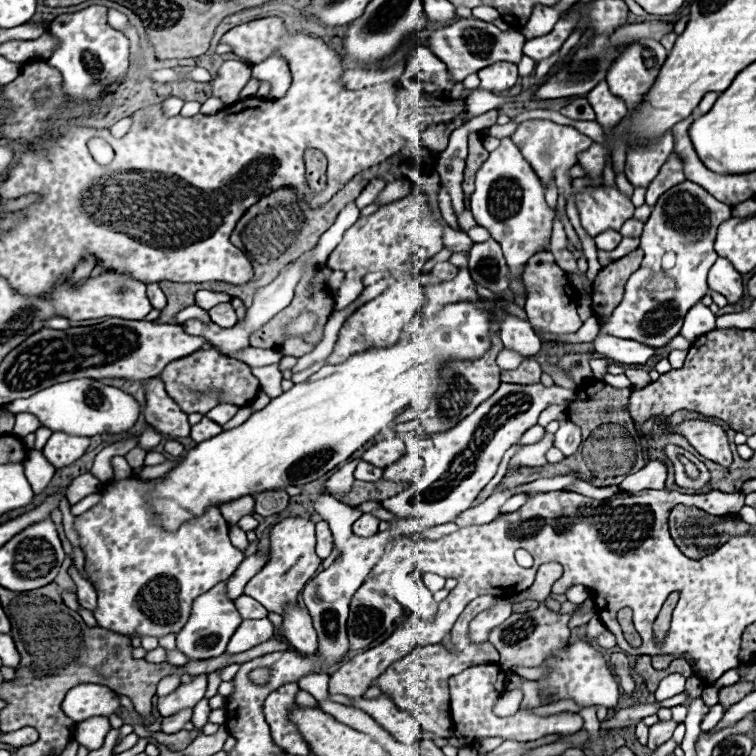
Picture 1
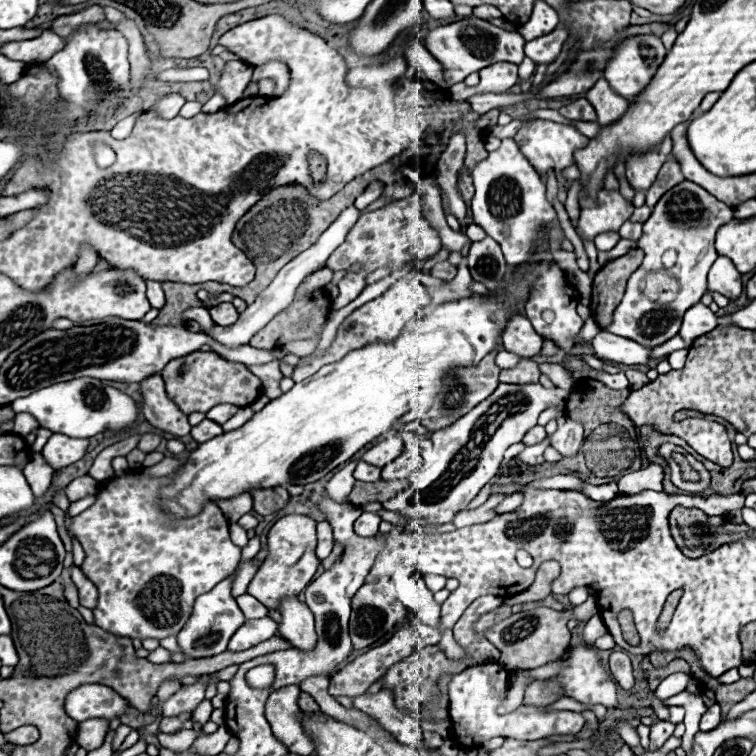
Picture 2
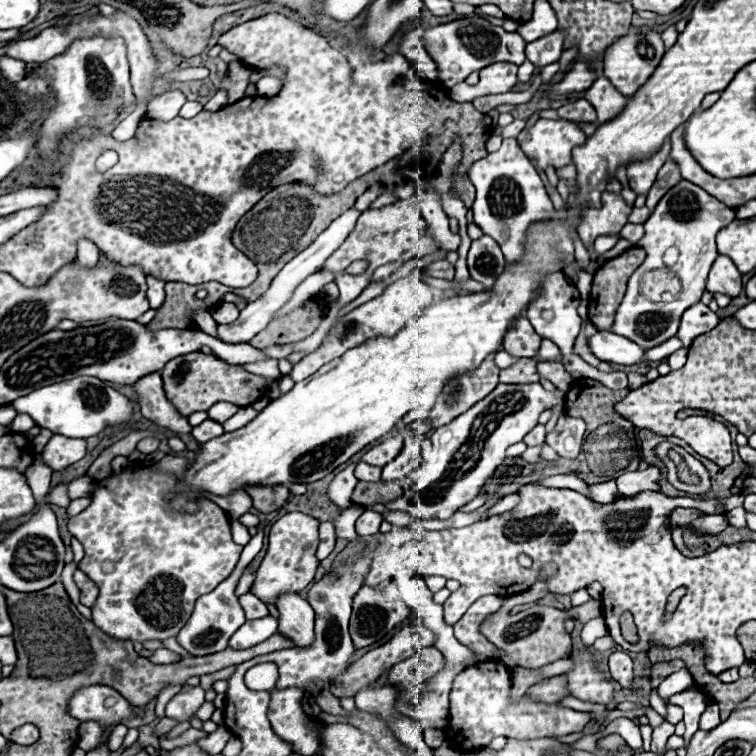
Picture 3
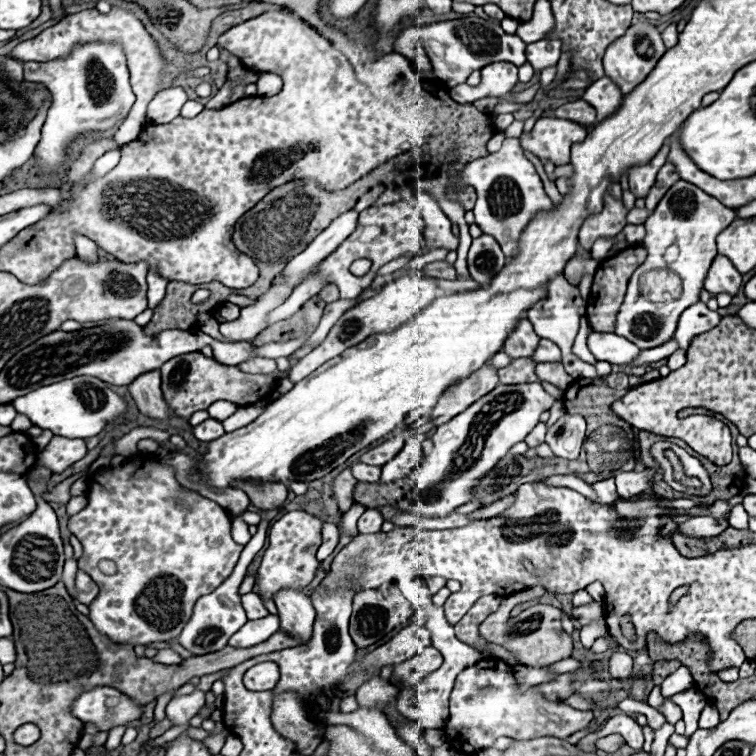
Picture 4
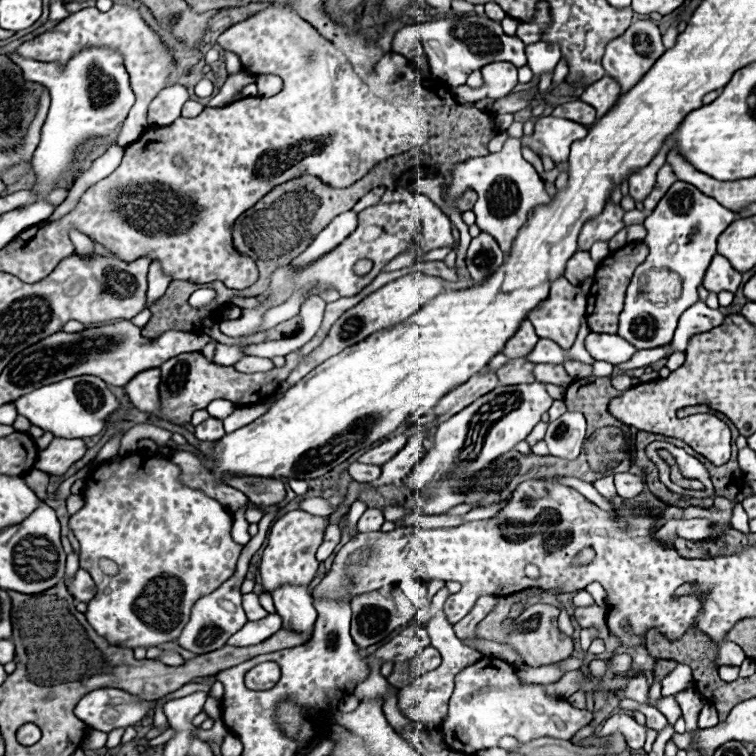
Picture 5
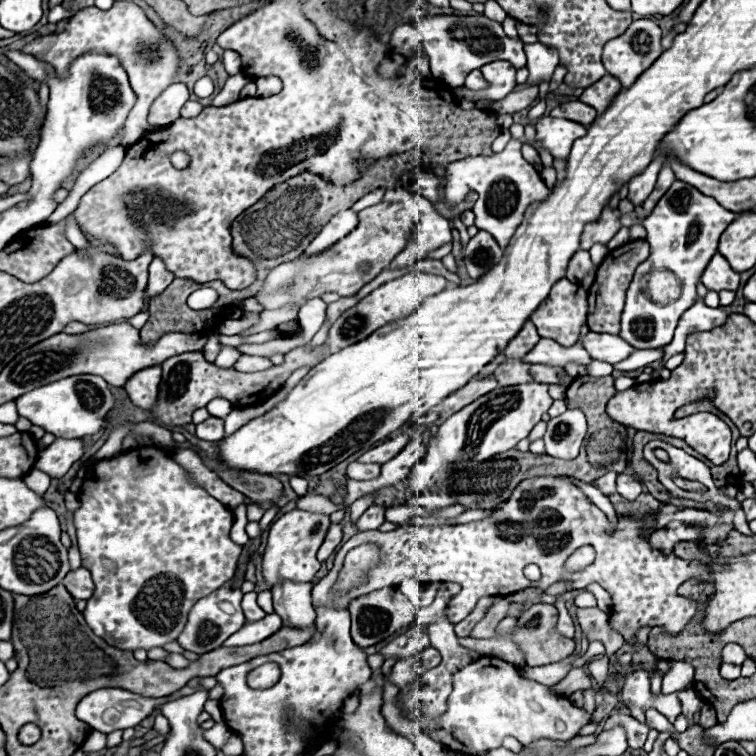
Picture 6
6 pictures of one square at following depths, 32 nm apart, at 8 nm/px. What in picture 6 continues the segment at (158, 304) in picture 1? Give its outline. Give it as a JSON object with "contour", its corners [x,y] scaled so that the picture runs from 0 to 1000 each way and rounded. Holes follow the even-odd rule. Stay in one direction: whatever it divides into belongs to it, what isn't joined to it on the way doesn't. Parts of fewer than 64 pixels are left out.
{"contour":[[[204,341],[198,349],[198,365],[196,365],[196,394],[204,394],[220,384],[220,378],[230,370],[230,365],[217,354],[217,347],[212,341]]]}

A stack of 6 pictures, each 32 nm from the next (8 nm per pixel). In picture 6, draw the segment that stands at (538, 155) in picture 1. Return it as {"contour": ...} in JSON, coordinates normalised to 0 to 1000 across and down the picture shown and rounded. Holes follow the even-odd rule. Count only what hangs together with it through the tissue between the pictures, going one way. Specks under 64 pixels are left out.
{"contour":[[[717,153],[709,161],[709,193],[728,201],[733,209],[746,212],[754,204],[757,188],[772,177],[775,177],[775,167],[749,156]]]}

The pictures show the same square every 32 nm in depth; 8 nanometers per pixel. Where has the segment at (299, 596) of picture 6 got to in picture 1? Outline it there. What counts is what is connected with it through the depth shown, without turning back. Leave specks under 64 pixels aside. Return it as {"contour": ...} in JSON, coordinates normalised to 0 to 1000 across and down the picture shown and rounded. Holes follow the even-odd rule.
{"contour":[[[397,799],[378,802],[373,833],[378,847],[399,865],[413,865],[421,860],[421,844],[413,831],[413,817],[407,807]]]}

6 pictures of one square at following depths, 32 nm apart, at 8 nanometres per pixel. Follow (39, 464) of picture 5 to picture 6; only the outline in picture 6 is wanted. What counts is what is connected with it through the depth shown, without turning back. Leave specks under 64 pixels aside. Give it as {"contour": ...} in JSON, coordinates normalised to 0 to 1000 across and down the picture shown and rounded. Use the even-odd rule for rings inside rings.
{"contour":[[[74,579],[63,593],[58,593],[50,606],[45,619],[61,624],[69,632],[82,632],[93,616],[106,608],[111,601],[111,587],[106,579]]]}

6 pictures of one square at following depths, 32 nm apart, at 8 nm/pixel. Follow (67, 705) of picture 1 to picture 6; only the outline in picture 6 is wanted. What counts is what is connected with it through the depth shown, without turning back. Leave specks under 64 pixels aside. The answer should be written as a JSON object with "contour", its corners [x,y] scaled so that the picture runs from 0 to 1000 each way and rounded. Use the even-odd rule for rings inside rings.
{"contour":[[[132,910],[103,929],[101,947],[122,966],[146,971],[183,960],[206,934],[206,923],[190,923],[161,910]]]}

